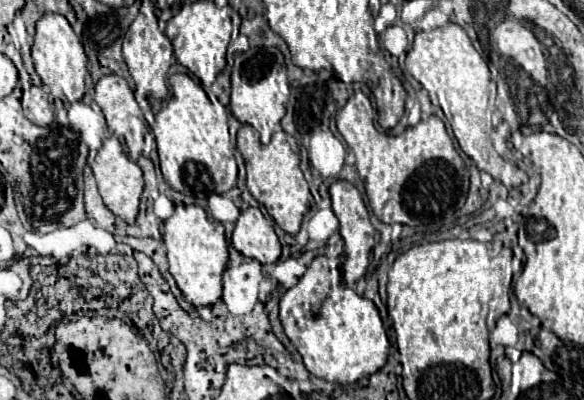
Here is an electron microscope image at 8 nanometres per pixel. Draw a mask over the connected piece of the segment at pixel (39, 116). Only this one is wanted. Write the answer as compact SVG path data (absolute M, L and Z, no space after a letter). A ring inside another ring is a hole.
M29 86L23 90L23 112L37 126L49 126L53 122L53 106L49 102L49 94L39 86Z

